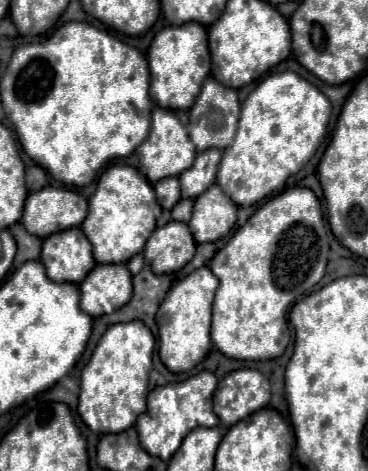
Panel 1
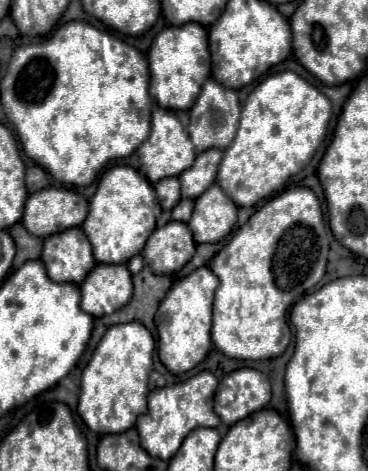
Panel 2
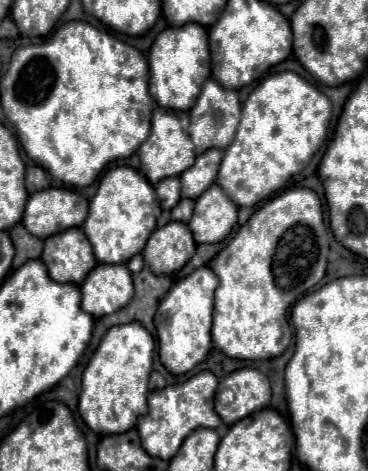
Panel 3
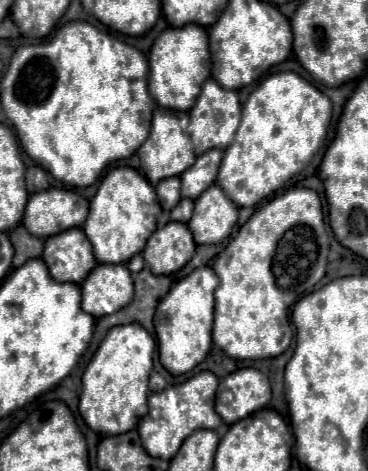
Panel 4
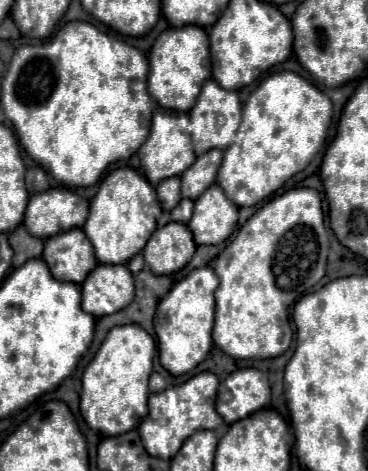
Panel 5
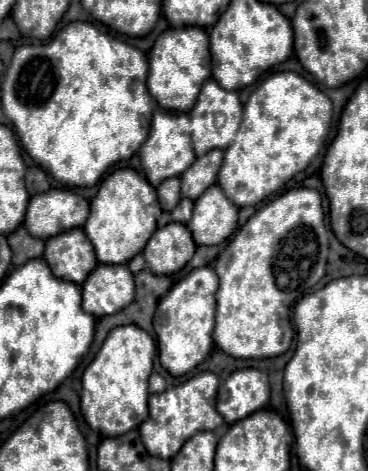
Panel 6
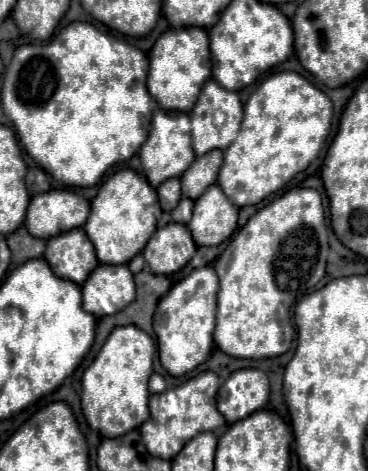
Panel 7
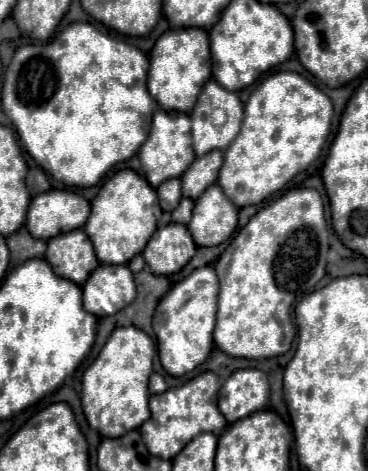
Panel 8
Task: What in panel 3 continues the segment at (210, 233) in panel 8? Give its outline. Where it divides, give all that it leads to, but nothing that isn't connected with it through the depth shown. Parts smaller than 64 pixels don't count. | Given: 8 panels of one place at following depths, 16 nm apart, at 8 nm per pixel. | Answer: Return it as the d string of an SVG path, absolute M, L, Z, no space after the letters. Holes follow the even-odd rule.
M212 184L196 200L188 228L192 230L196 244L218 244L232 232L236 220L238 206L224 196L218 184Z

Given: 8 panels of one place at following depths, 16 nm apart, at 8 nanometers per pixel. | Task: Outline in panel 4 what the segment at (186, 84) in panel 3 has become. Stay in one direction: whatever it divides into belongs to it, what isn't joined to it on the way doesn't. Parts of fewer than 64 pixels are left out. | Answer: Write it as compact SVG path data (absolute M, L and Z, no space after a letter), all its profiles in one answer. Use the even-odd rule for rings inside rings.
M186 24L182 28L166 28L150 48L150 76L148 92L152 98L168 110L188 112L200 94L204 80L210 78L210 50L208 36L204 28L196 24Z

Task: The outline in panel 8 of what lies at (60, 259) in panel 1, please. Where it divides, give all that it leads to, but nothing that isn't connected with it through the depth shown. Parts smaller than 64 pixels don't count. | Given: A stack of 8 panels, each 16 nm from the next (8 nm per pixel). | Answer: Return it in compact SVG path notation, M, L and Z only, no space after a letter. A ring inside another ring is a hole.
M82 228L48 240L46 260L50 262L52 270L58 276L72 280L80 286L92 274L92 270L96 270L100 266L100 262L96 260L92 242L88 240L88 236Z

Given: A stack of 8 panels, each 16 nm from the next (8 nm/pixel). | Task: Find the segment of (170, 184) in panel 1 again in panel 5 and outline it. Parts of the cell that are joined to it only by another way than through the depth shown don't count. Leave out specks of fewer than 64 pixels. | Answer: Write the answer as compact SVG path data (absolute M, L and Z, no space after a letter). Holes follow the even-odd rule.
M168 178L156 186L158 200L164 210L172 210L180 202L180 180L178 178Z

